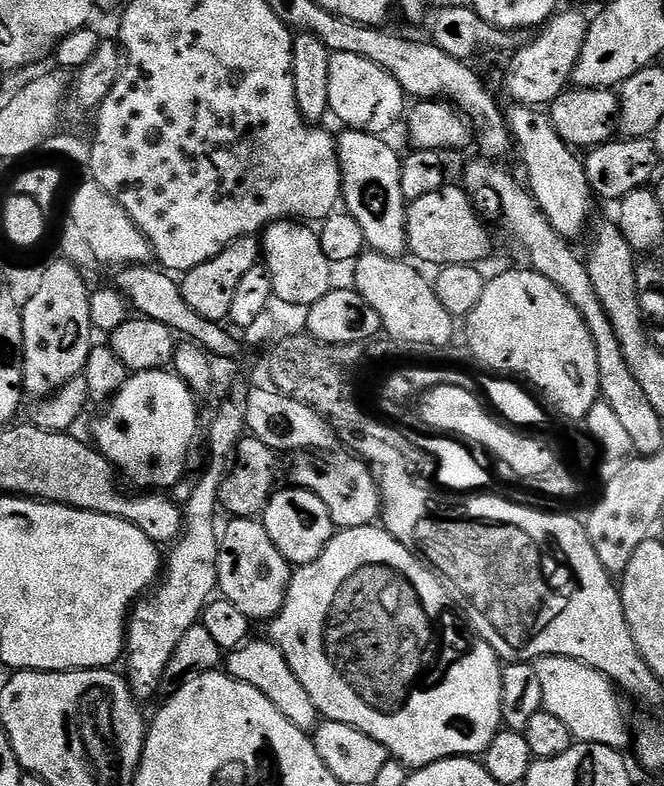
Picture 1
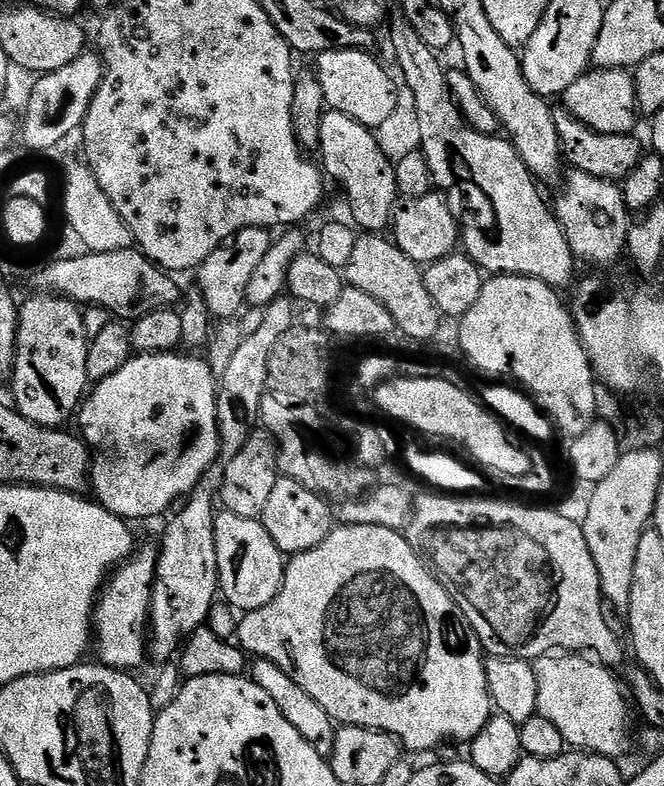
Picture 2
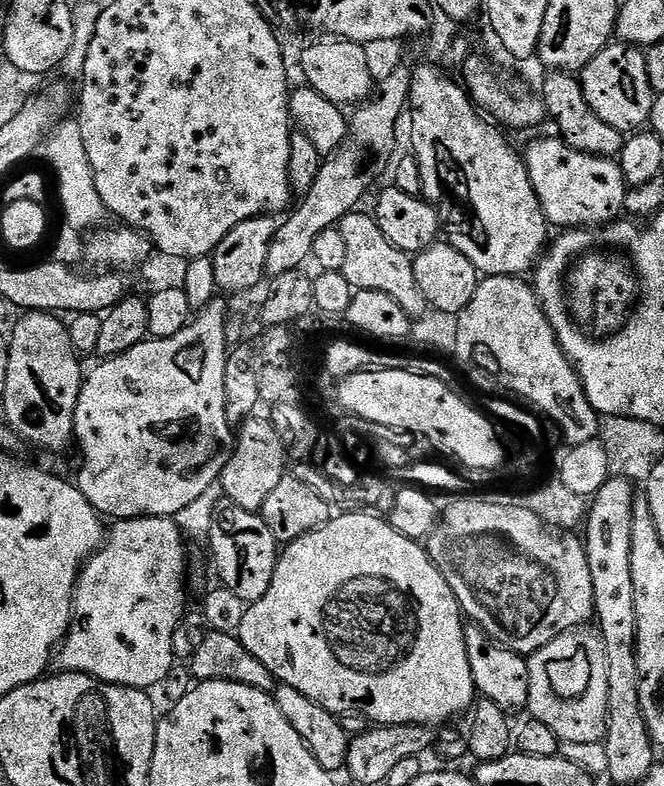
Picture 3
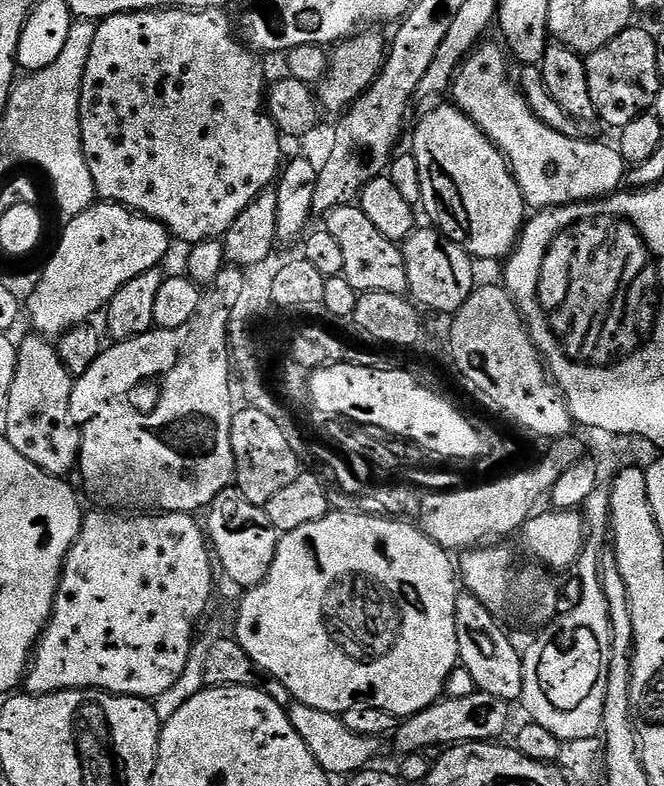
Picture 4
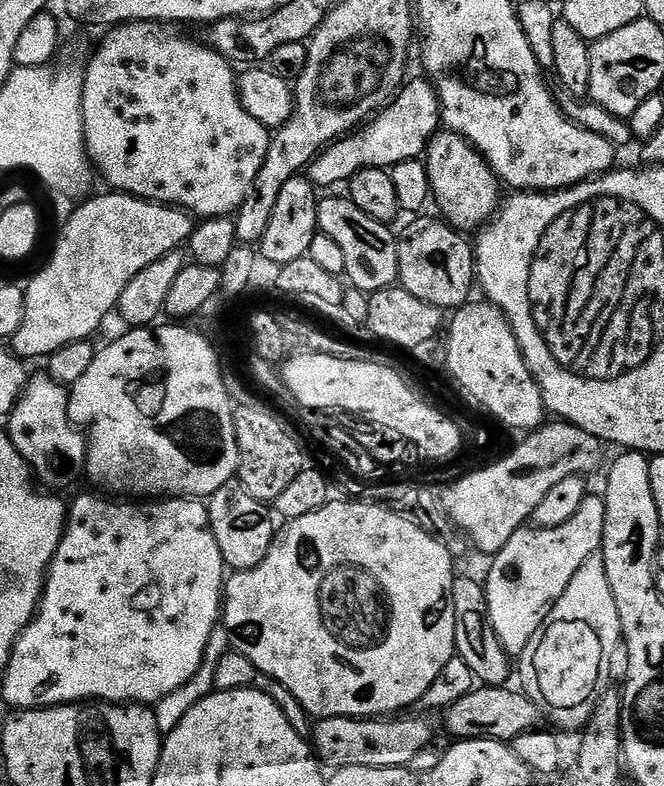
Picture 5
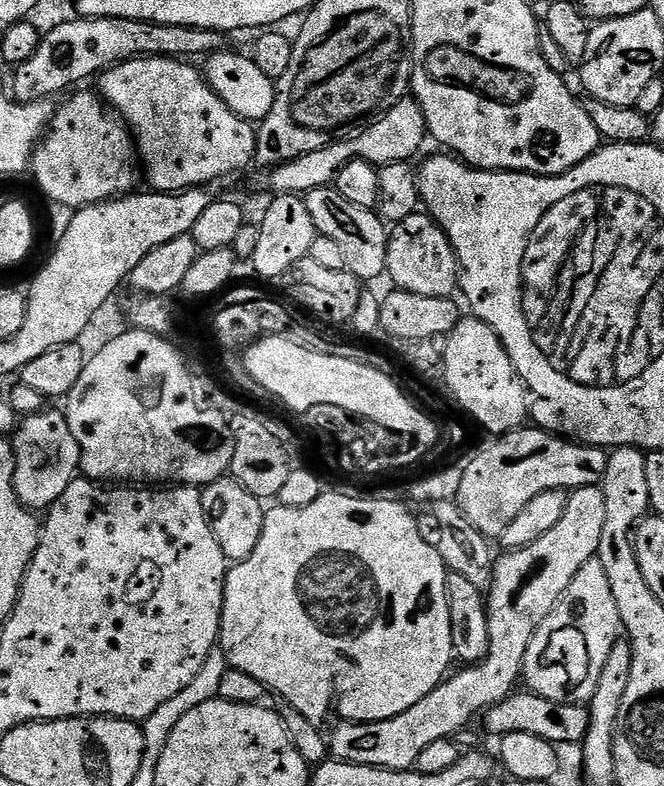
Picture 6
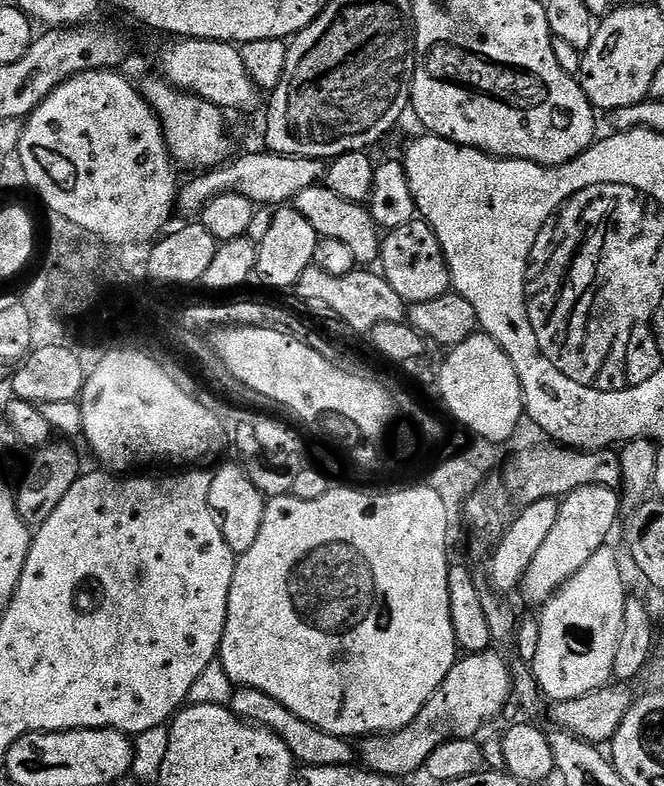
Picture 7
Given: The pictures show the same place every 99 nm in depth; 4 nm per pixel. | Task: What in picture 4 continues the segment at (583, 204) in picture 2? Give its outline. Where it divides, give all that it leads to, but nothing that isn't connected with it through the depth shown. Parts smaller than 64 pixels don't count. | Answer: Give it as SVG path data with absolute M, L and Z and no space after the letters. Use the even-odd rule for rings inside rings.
M481 43L460 65L450 96L500 149L522 190L525 205L532 210L551 210L613 195L626 180L626 161L619 147L566 138L566 134L550 130L533 114L519 83L508 73L505 49L499 43L488 43Z

